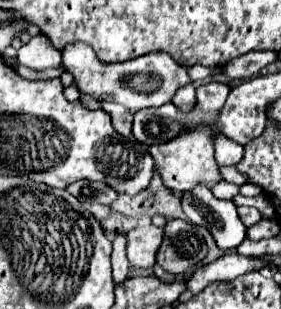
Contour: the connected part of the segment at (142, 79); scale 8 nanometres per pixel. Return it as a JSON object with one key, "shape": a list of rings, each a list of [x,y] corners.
{"shape":[[[73,42],[65,46],[65,50],[61,50],[61,58],[63,58],[63,68],[73,74],[75,86],[81,94],[89,94],[97,102],[111,98],[111,102],[123,104],[133,112],[141,108],[157,108],[165,102],[171,102],[175,90],[191,82],[187,76],[187,68],[173,62],[169,54],[145,54],[145,58],[133,58],[133,62],[107,64],[101,62],[93,54],[93,48],[89,48],[87,44]]]}

